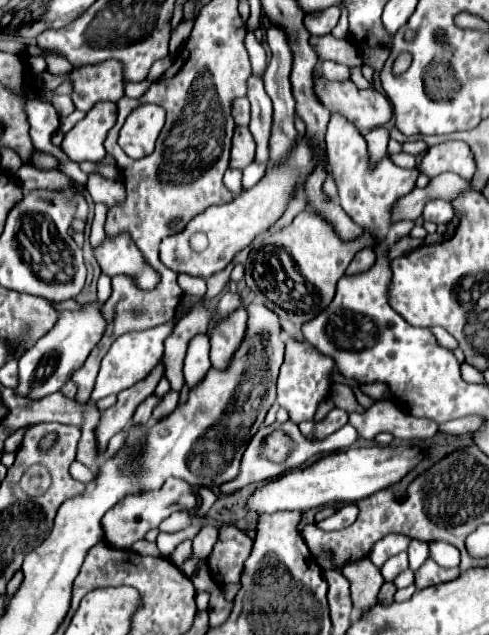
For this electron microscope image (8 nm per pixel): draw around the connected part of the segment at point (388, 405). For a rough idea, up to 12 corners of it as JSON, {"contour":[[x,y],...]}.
{"contour":[[391,401],[351,413],[363,441],[383,431],[431,439],[435,421],[413,417]]}

